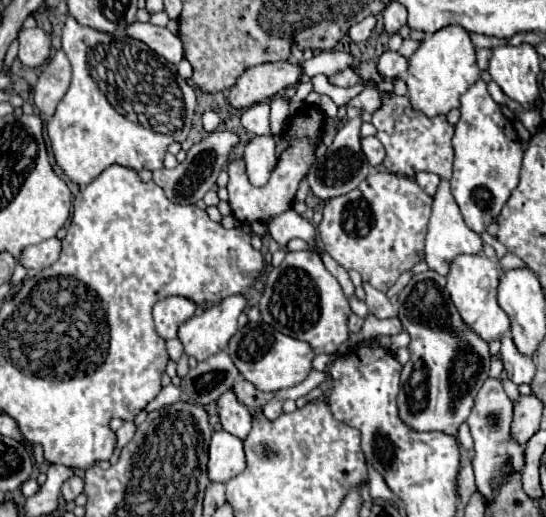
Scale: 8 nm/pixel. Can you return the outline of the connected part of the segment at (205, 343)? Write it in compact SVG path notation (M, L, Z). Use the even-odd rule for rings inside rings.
M245 296L225 298L225 302L213 306L213 310L205 310L183 322L177 338L181 340L185 354L203 362L225 350L229 338L237 332L237 318L243 312L245 302Z

